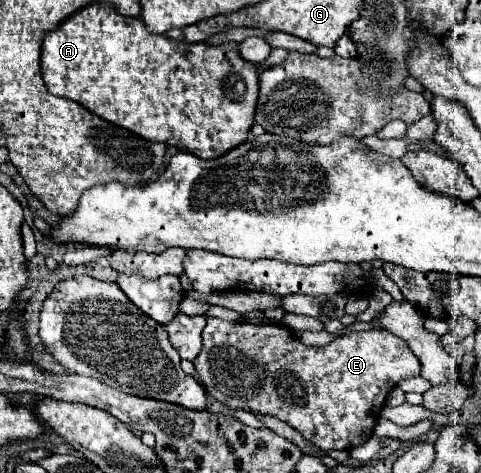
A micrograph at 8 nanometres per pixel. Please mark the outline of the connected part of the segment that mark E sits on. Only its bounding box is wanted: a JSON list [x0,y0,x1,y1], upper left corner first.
[193,317,421,451]

